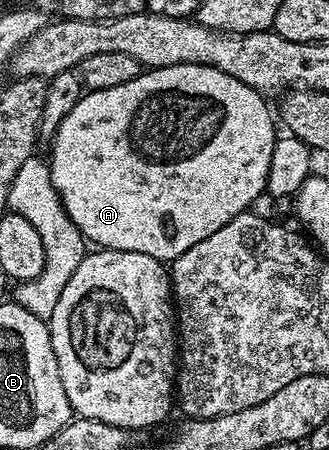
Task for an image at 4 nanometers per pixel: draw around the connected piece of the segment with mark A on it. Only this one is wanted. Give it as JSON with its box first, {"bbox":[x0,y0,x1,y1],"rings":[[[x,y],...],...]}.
{"bbox":[47,64,278,262],"rings":[[[176,64],[166,68],[150,68],[142,71],[131,82],[123,82],[123,86],[111,86],[111,90],[98,92],[86,91],[71,114],[59,122],[59,130],[53,135],[47,163],[51,182],[75,226],[90,245],[101,250],[114,252],[138,252],[162,262],[172,262],[179,258],[195,242],[203,242],[203,238],[211,238],[215,230],[227,226],[239,214],[250,211],[252,203],[266,191],[268,170],[271,163],[272,150],[276,145],[278,134],[275,127],[275,116],[269,113],[266,97],[256,92],[251,86],[239,82],[239,78],[231,78],[231,74],[223,74],[223,70],[212,68],[206,64]]]}

